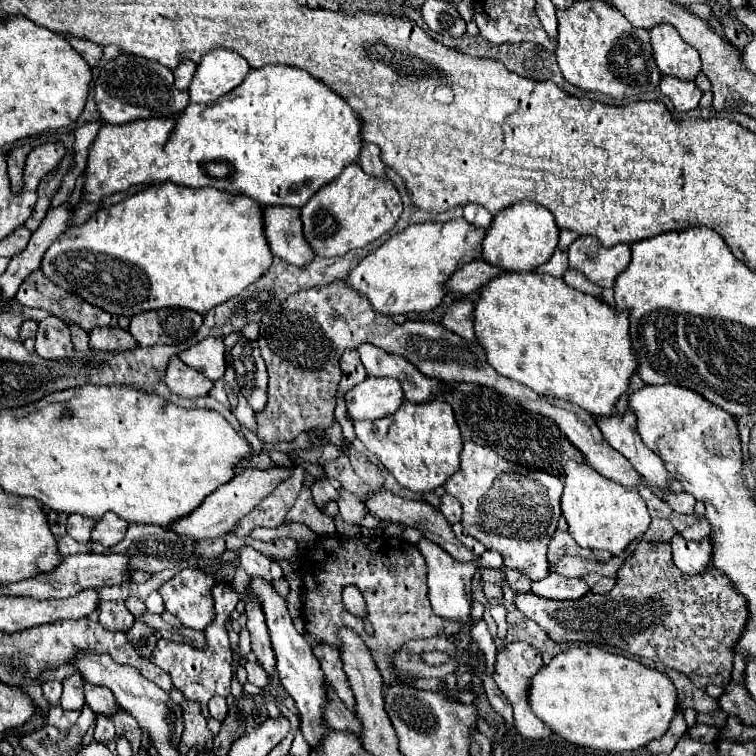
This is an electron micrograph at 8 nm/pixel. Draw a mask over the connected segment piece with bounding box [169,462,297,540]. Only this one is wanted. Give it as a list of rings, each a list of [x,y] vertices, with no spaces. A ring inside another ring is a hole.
[[[291,462],[291,466],[273,466],[269,470],[259,470],[259,468],[247,468],[241,474],[237,474],[231,482],[219,486],[213,494],[207,496],[207,500],[189,516],[185,516],[185,520],[181,518],[179,522],[173,522],[169,528],[175,530],[177,534],[183,536],[191,536],[195,540],[205,540],[205,538],[219,538],[225,532],[231,532],[231,528],[245,516],[249,514],[265,496],[269,496],[281,482],[289,480],[289,476],[295,470],[295,462]]]

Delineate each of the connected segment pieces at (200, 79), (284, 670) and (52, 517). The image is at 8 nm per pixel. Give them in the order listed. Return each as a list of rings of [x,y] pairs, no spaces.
[[[211,50],[197,64],[197,72],[189,86],[191,102],[215,102],[233,88],[237,88],[247,72],[249,64],[243,56],[231,50]]]
[[[261,578],[251,580],[247,594],[255,594],[261,600],[265,618],[267,618],[267,628],[271,634],[271,644],[275,650],[275,658],[277,658],[277,672],[281,678],[283,688],[293,696],[297,710],[299,710],[299,718],[301,718],[301,734],[303,738],[309,742],[311,750],[315,750],[315,746],[321,744],[323,736],[327,734],[325,728],[325,718],[323,718],[323,708],[327,704],[327,696],[325,696],[325,676],[319,670],[319,662],[313,656],[313,646],[307,644],[305,636],[299,634],[293,626],[293,620],[287,612],[287,602],[285,598],[281,598],[273,586]]]
[[[43,506],[43,512],[45,512],[47,518],[49,518],[49,528],[51,528],[51,532],[53,532],[55,536],[65,534],[67,514],[65,514],[65,512],[55,512],[55,510],[51,510],[49,506]]]

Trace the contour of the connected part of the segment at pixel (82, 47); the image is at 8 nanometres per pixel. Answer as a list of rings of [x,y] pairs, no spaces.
[[[67,36],[67,40],[71,42],[71,46],[89,62],[89,66],[97,66],[99,60],[103,58],[103,48],[93,44],[93,42],[87,42],[83,38],[73,38],[73,36]]]

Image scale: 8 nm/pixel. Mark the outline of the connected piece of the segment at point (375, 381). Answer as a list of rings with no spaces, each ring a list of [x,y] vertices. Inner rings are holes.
[[[369,376],[347,392],[347,412],[353,420],[375,420],[393,414],[403,402],[397,380]]]

